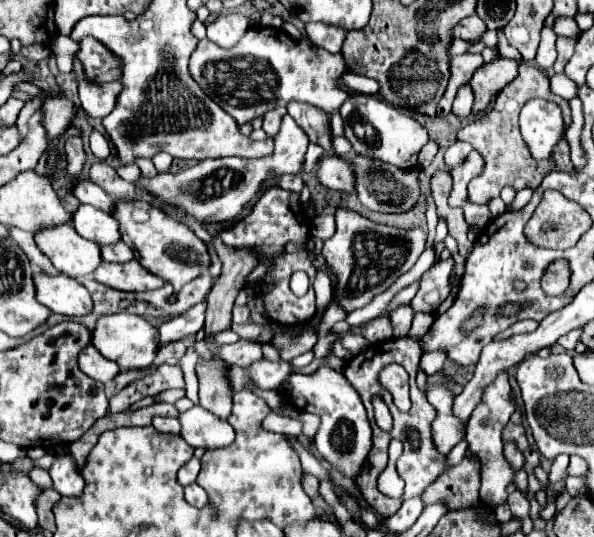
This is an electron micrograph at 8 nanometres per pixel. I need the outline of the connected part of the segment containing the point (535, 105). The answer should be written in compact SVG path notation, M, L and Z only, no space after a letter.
M529 101L522 107L519 127L523 139L527 141L535 159L545 159L551 155L559 135L563 133L563 117L558 105L551 101Z

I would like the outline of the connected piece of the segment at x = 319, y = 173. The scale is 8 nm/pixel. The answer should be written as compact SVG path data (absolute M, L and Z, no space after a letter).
M327 155L327 157L319 157L313 175L317 177L317 181L333 191L353 191L353 167L349 161L335 157L335 155Z

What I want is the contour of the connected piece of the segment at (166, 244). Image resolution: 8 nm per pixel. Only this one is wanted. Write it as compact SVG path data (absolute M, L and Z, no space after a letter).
M141 197L133 201L117 199L117 211L113 211L113 217L121 225L121 241L133 247L139 263L147 271L153 271L153 275L171 283L173 287L181 289L185 283L209 269L209 255L205 243L195 237L189 227L171 219L161 209L143 201Z

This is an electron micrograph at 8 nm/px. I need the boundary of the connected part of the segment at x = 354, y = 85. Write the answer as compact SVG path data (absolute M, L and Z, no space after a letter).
M343 73L343 83L361 95L379 95L379 83L375 79L363 77L363 75L355 75L355 73Z

